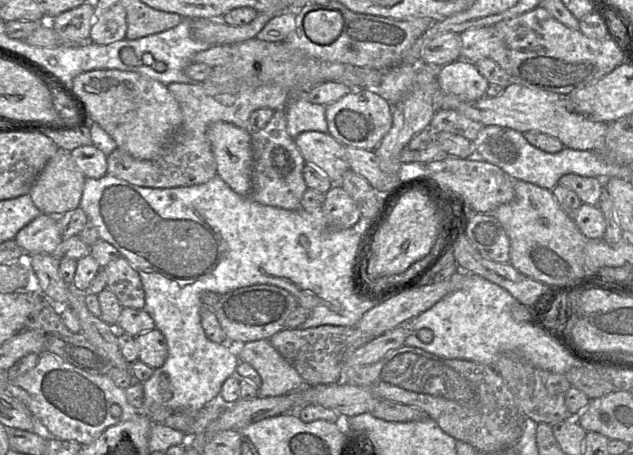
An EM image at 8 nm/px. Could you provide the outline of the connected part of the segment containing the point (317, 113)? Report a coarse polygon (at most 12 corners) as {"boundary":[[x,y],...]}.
{"boundary":[[291,95],[286,131],[328,133],[326,106]]}

